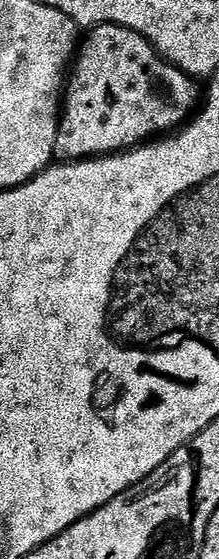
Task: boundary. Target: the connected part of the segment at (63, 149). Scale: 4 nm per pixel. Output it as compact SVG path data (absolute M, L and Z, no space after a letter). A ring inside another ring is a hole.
M99 24L98 27L89 29L87 36L90 37L87 40L85 37L84 43L76 53L76 59L72 64L72 75L64 88L64 103L60 108L58 133L56 134L56 146L54 147L54 155L59 161L89 160L95 156L109 156L116 152L125 152L127 148L137 148L139 144L149 141L151 138L158 138L163 134L170 134L181 129L193 117L200 104L199 81L195 77L189 76L188 73L181 72L176 65L167 64L144 37L124 26L116 26L115 24Z

